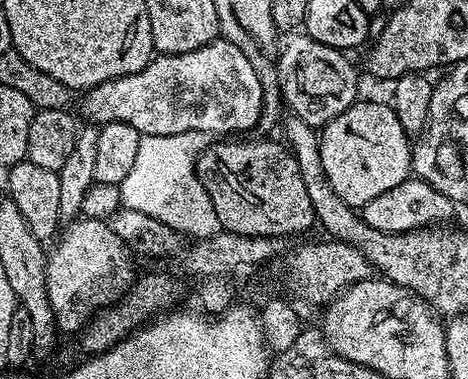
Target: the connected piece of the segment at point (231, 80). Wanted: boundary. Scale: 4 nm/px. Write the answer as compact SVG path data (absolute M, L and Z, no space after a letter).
M227 37L216 39L202 49L194 49L194 53L157 54L138 73L88 88L83 99L84 115L88 118L85 120L96 125L125 123L138 129L141 135L205 131L209 137L228 137L231 131L248 131L252 126L255 128L264 114L264 90L260 75L256 72L256 63L248 60L247 53Z

